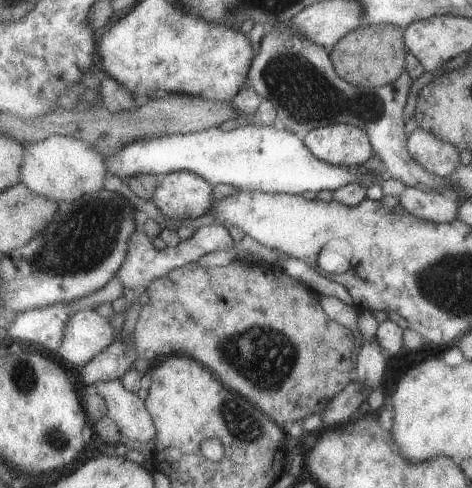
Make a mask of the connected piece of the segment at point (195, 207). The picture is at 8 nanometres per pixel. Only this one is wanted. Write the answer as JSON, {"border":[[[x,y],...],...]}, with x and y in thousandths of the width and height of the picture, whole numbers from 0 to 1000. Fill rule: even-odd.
{"border":[[[398,350],[343,361],[324,410],[347,443],[379,453],[434,443],[458,420],[453,379],[430,361]]]}

